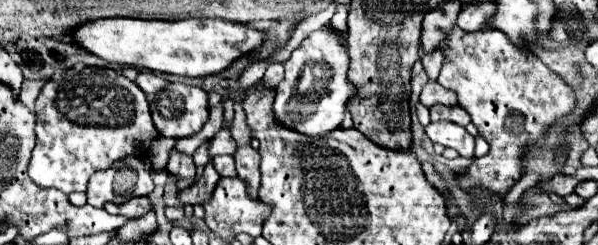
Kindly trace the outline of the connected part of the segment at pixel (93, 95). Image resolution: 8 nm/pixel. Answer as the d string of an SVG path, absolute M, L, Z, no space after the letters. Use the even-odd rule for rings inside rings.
M87 69L87 75L79 75L81 81L77 85L69 87L59 87L53 81L49 81L39 97L37 97L37 123L35 123L35 133L37 133L37 145L33 149L33 157L29 163L29 177L39 185L39 187L53 187L63 193L73 193L73 191L85 191L89 177L99 171L107 169L111 163L135 155L141 149L141 155L147 155L145 143L153 141L159 133L155 131L151 111L149 111L149 101L145 93L129 81L123 71L109 71L109 69ZM93 81L103 81L103 87L97 89Z

